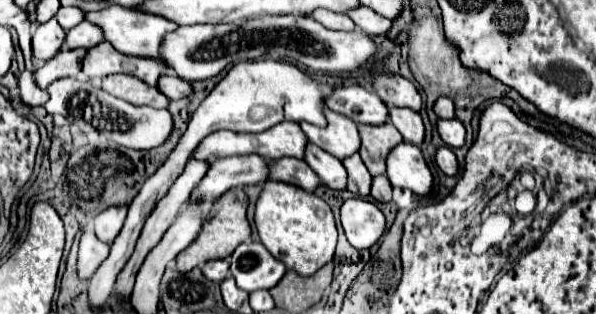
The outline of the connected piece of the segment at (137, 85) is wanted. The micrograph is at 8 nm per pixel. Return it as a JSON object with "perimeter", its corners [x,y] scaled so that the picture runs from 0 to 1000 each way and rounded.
{"perimeter":[[[223,239],[173,245],[173,283],[223,334],[250,334],[260,347],[284,341],[284,315],[263,277],[247,277],[247,264],[240,264],[237,252],[227,252]]]}

